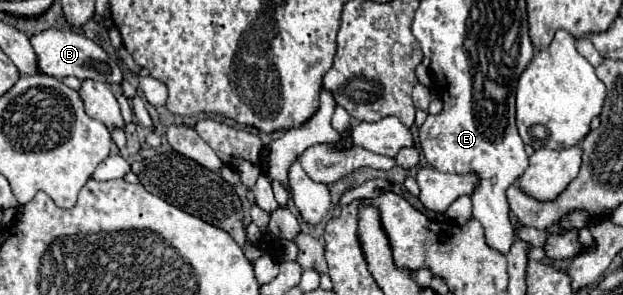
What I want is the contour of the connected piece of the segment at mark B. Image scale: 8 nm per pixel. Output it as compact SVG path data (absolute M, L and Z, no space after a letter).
M46 29L30 37L32 49L36 53L36 65L38 71L44 75L52 77L78 77L82 79L94 79L94 81L104 81L104 83L122 83L122 71L116 61L108 57L108 53L94 43L92 39L74 33L74 31L60 31L60 29Z

